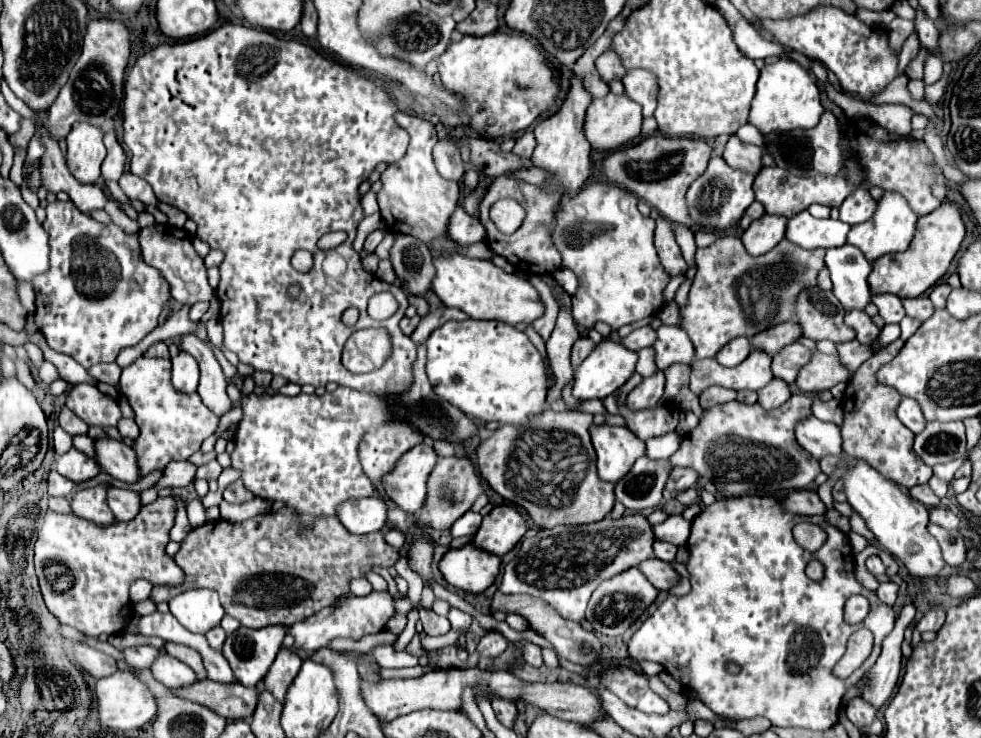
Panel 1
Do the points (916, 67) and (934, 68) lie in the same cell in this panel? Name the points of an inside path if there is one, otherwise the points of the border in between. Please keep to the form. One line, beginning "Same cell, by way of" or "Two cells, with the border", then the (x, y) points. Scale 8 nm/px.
Two cells, with the border (923, 80), (924, 64), (926, 58), (931, 53)

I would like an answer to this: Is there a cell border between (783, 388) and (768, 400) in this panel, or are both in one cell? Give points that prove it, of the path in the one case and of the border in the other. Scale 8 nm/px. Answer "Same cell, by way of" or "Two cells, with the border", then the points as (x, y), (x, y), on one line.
Same cell, by way of (775, 394)

